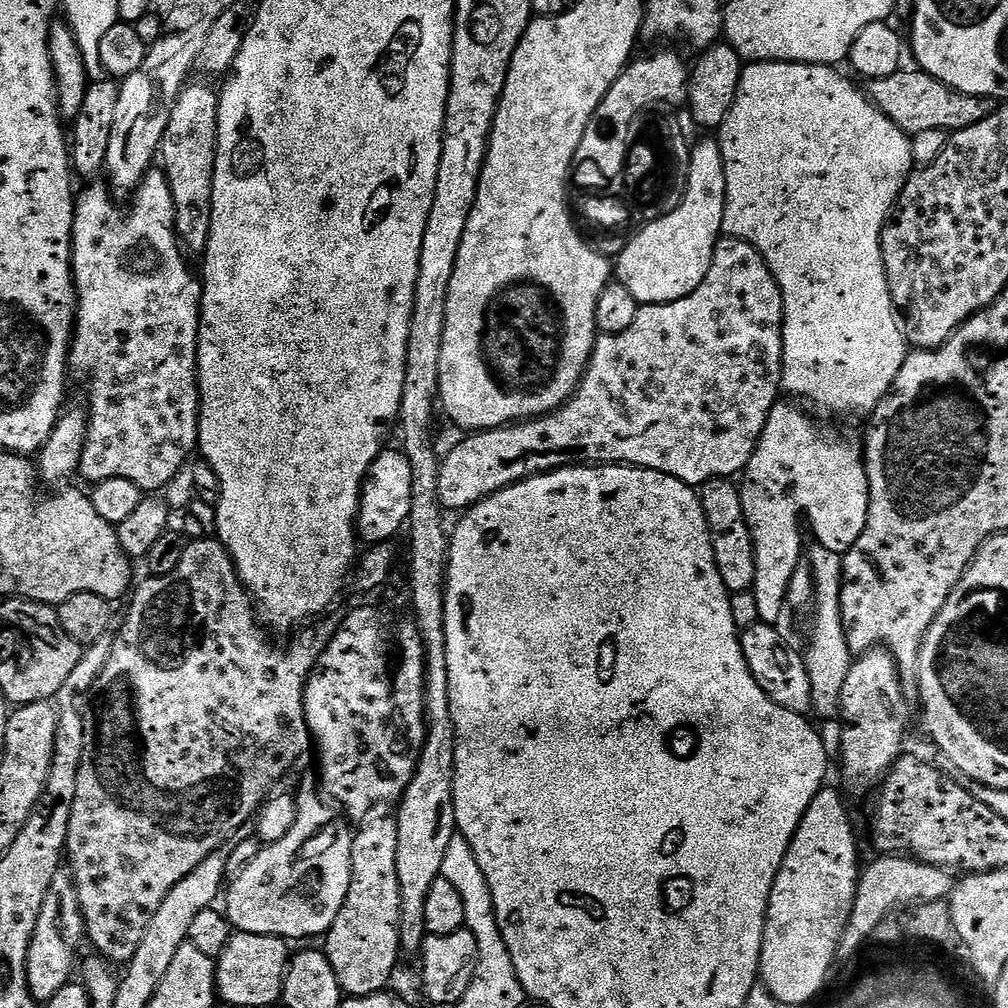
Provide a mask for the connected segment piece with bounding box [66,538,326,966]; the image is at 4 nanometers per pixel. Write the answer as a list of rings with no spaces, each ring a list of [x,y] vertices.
[[[193,539],[185,547],[182,562],[178,562],[178,570],[174,570],[174,574],[148,576],[145,584],[131,593],[132,605],[128,608],[120,633],[119,628],[115,633],[112,653],[90,697],[90,707],[84,713],[86,746],[78,774],[78,794],[74,796],[74,810],[70,810],[66,860],[72,863],[70,871],[76,880],[76,897],[82,906],[87,939],[92,939],[96,947],[93,949],[100,956],[116,966],[127,966],[130,958],[134,958],[150,926],[150,918],[158,914],[158,906],[166,902],[166,894],[170,894],[170,890],[174,890],[174,886],[178,886],[190,870],[202,866],[210,854],[221,851],[224,843],[228,839],[231,841],[237,835],[235,832],[259,813],[264,801],[273,795],[275,788],[272,787],[295,766],[296,760],[302,759],[307,752],[309,755],[313,747],[308,723],[304,721],[304,688],[324,650],[325,637],[308,636],[305,640],[294,641],[288,649],[271,644],[267,636],[269,633],[258,619],[258,609],[236,573],[231,554],[219,539],[208,539]]]

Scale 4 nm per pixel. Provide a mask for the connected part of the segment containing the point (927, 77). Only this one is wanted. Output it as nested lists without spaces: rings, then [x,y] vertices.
[[[901,70],[890,74],[890,78],[867,81],[866,95],[878,111],[886,114],[886,118],[890,118],[890,122],[898,125],[909,137],[923,134],[926,130],[942,130],[949,134],[966,130],[966,126],[974,126],[982,122],[982,118],[990,118],[990,114],[998,107],[993,97],[962,94],[928,72],[919,70]]]

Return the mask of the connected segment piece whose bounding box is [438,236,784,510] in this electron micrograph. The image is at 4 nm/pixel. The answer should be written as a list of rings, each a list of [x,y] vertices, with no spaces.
[[[724,236],[716,244],[714,258],[710,262],[710,270],[706,278],[702,278],[702,286],[686,298],[678,298],[674,302],[665,304],[641,304],[638,318],[622,334],[609,336],[597,335],[596,345],[592,356],[588,360],[588,369],[580,379],[576,393],[568,403],[544,416],[537,416],[535,420],[521,420],[518,424],[505,424],[503,428],[485,428],[482,432],[472,432],[461,444],[456,444],[447,453],[443,453],[440,462],[440,477],[438,478],[438,494],[440,503],[445,509],[473,508],[480,501],[509,488],[519,480],[528,480],[531,476],[539,476],[542,472],[554,472],[557,468],[573,466],[599,466],[601,464],[627,464],[633,468],[649,468],[658,470],[662,474],[670,474],[682,482],[693,486],[703,486],[709,480],[723,480],[736,478],[748,467],[750,458],[760,441],[762,430],[770,418],[770,410],[782,396],[782,381],[784,379],[784,299],[780,293],[778,282],[774,274],[766,266],[762,254],[750,241],[739,240],[733,236]]]

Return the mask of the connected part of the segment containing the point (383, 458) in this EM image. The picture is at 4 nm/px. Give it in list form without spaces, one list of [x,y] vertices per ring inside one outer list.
[[[386,448],[372,464],[364,482],[358,517],[359,539],[363,543],[365,540],[368,546],[395,541],[395,536],[405,531],[413,494],[414,470],[410,466],[410,458],[406,458],[398,448]]]

